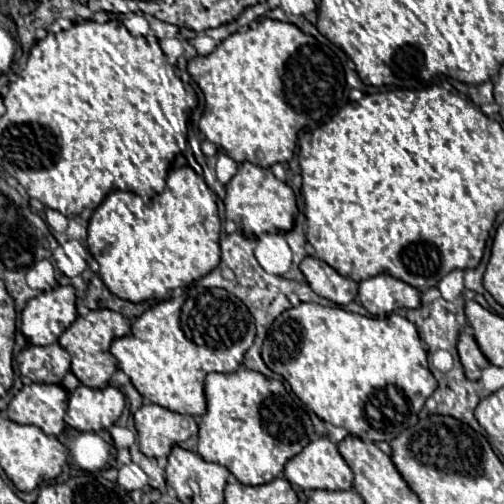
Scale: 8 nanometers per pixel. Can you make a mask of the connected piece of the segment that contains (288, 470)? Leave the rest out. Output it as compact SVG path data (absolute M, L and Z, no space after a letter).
M328 439L310 441L298 455L284 465L284 477L290 483L300 485L304 491L314 489L350 489L352 471L342 459L338 447Z

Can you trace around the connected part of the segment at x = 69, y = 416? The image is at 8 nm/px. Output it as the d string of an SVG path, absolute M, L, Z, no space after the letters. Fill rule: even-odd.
M80 385L68 399L64 421L78 431L100 431L100 429L112 427L122 415L122 411L124 411L124 395L120 389L112 385L106 385L102 389L90 389L86 385Z

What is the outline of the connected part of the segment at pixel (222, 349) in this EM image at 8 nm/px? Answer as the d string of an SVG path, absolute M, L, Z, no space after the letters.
M190 285L184 295L146 309L128 335L112 341L110 353L138 389L143 404L154 403L182 415L202 415L206 411L204 377L212 371L236 371L254 335L254 317L238 297L226 289Z

